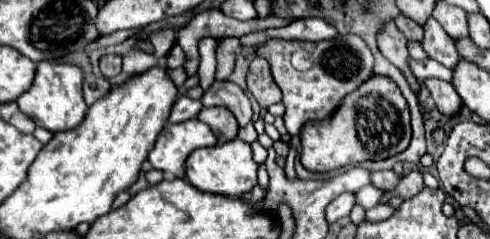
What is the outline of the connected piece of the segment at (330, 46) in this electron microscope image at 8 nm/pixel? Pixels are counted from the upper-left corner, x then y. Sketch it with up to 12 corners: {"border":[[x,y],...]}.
{"border":[[356,35],[268,39],[272,67],[298,135],[336,111],[370,75]]}

